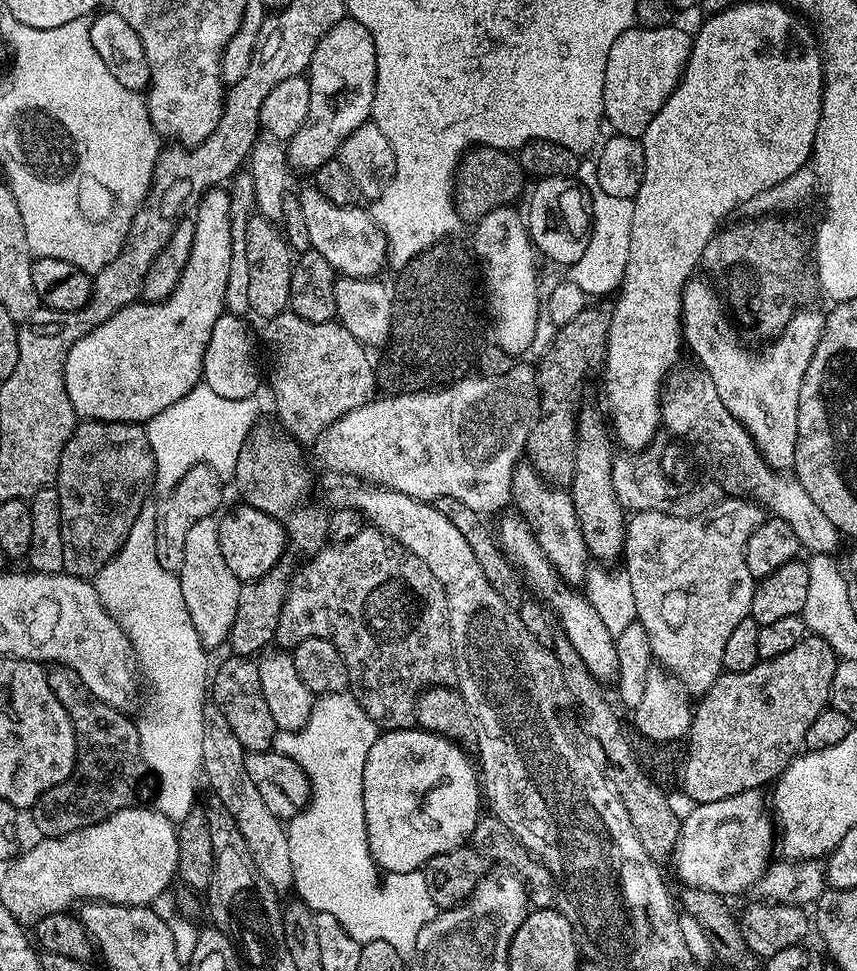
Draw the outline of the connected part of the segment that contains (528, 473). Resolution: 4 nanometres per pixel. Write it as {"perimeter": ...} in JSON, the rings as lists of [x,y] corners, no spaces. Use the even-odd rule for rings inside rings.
{"perimeter":[[[521,462],[512,475],[511,503],[514,508],[516,504],[515,511],[531,526],[538,546],[542,546],[542,554],[550,558],[550,566],[554,566],[561,580],[569,586],[583,585],[590,567],[590,553],[582,538],[582,526],[574,510],[571,491],[545,481],[532,463]]]}

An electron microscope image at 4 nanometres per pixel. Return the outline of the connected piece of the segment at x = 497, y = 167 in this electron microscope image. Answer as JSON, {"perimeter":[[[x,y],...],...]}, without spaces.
{"perimeter":[[[477,146],[464,153],[460,167],[456,169],[454,181],[456,213],[460,215],[461,221],[475,222],[490,214],[490,210],[515,205],[516,199],[520,195],[521,197],[525,195],[524,180],[526,181],[524,168],[511,151]]]}

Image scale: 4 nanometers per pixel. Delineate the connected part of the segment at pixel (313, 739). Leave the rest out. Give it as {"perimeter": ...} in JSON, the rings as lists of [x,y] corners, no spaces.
{"perimeter":[[[351,691],[330,692],[321,695],[319,699],[313,703],[312,713],[306,722],[306,726],[302,726],[297,732],[281,732],[277,731],[272,748],[275,751],[286,754],[286,758],[294,758],[294,762],[298,762],[298,766],[302,766],[302,770],[308,775],[308,781],[312,784],[312,799],[308,803],[308,807],[298,813],[295,818],[287,821],[288,841],[290,842],[290,862],[292,863],[292,885],[295,895],[304,905],[312,909],[313,913],[321,912],[322,914],[334,914],[334,918],[338,918],[338,922],[342,922],[342,926],[350,934],[350,938],[354,938],[361,946],[370,942],[390,942],[396,948],[401,950],[412,950],[416,947],[416,939],[424,926],[426,926],[433,918],[435,918],[438,909],[434,902],[431,901],[429,891],[426,888],[426,878],[423,871],[414,872],[386,872],[381,870],[374,862],[374,858],[370,854],[370,846],[366,838],[366,810],[362,806],[362,770],[366,770],[366,754],[370,754],[370,746],[374,746],[378,735],[378,729],[372,719],[366,714],[366,710],[362,710],[362,706],[352,695]]]}

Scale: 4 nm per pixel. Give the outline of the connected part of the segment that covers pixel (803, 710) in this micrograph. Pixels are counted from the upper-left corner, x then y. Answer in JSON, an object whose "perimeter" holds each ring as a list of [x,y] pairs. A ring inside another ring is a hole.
{"perimeter":[[[808,634],[802,642],[798,642],[798,646],[794,646],[794,650],[786,650],[786,654],[778,654],[778,658],[761,660],[745,672],[724,672],[720,675],[711,690],[699,697],[686,737],[688,756],[686,752],[679,780],[692,802],[718,802],[734,794],[763,789],[763,784],[771,785],[787,768],[792,757],[804,748],[806,730],[810,730],[814,718],[829,707],[831,680],[837,663],[835,650],[820,636]]]}

